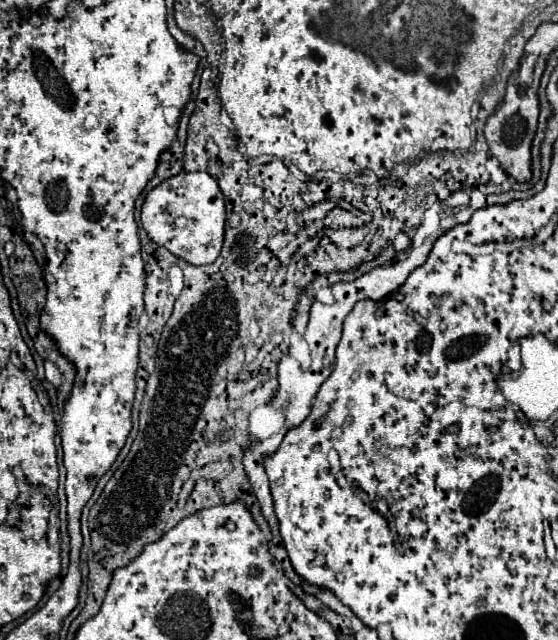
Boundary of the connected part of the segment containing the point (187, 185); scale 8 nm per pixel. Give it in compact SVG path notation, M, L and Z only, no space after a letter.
M186 171L162 181L146 195L140 211L140 223L148 237L166 247L172 255L186 259L192 265L212 263L220 255L226 223L226 205L218 181L208 173Z

